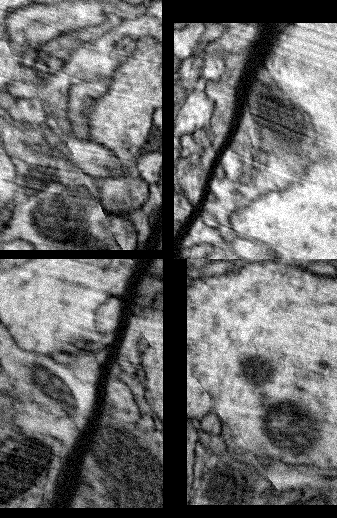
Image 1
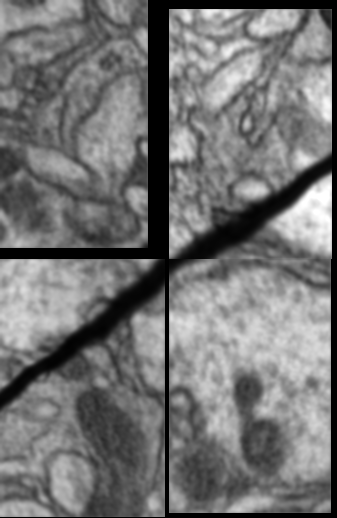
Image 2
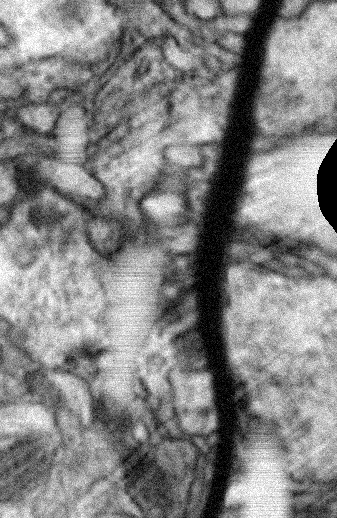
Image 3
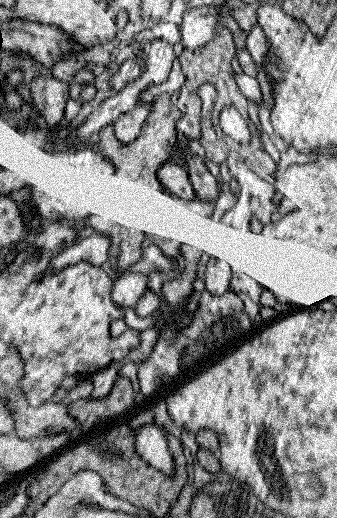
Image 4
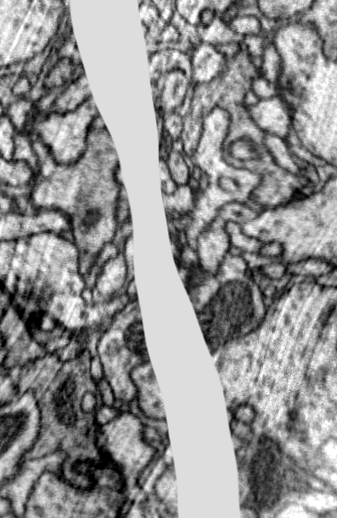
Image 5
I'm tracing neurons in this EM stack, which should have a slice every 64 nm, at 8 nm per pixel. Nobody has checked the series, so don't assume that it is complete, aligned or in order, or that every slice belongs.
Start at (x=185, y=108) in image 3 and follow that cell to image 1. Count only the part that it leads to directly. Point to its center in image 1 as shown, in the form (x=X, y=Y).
(x=191, y=68)

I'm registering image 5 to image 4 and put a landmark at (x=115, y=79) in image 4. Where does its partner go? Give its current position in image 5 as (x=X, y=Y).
(x=48, y=89)

